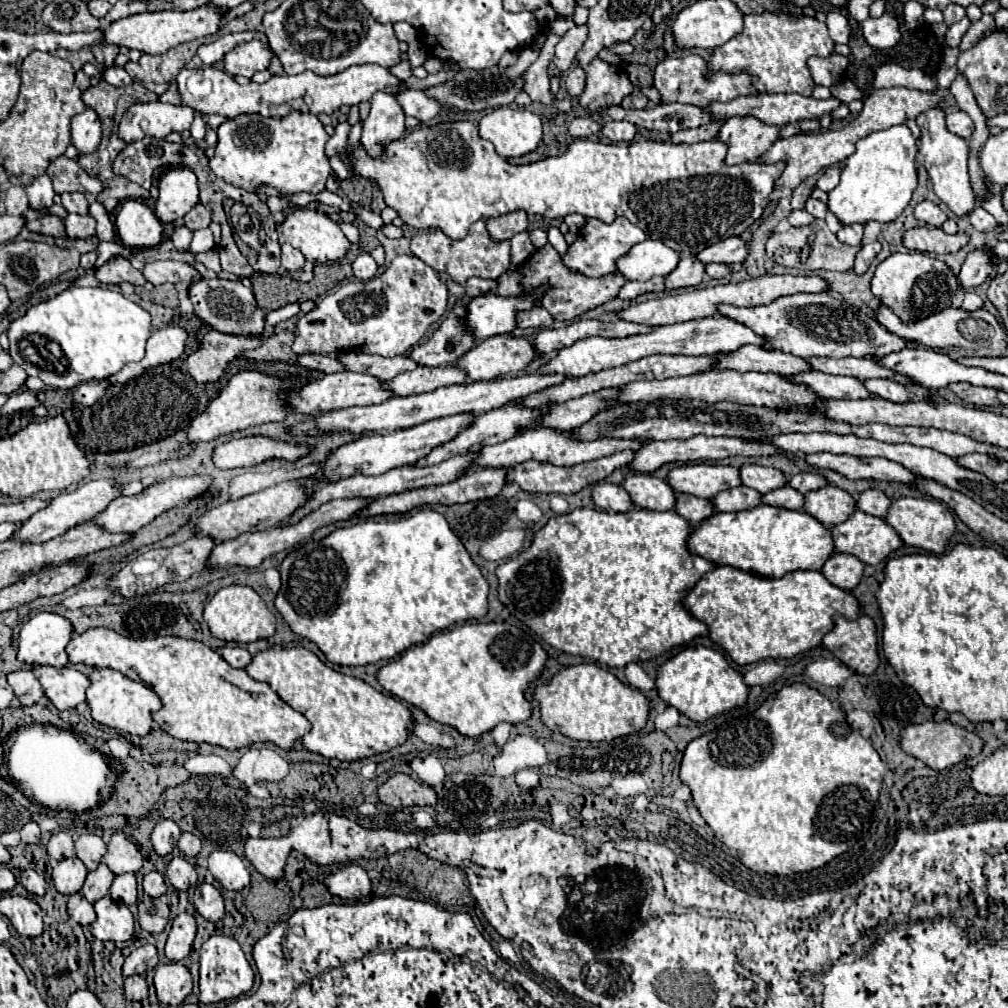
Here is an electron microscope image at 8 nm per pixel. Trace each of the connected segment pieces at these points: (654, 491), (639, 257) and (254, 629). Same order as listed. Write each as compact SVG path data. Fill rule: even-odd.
M629 473L621 485L629 493L633 505L641 509L669 511L675 505L675 491L669 483L649 473Z
M645 239L619 259L617 271L629 281L647 281L655 275L669 275L677 267L679 259L681 255L669 249L663 241Z
M227 585L221 587L213 599L203 609L203 619L207 621L211 635L223 641L249 643L257 639L267 639L275 633L275 615L267 609L265 601L247 585Z

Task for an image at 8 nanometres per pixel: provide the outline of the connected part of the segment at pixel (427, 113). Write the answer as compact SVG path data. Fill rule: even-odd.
M403 91L397 95L397 101L401 103L405 115L413 115L419 121L431 121L441 109L445 109L445 105L441 107L439 101L427 97L423 91Z

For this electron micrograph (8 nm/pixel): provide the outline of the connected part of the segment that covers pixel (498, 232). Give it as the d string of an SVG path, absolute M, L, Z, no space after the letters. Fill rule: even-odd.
M511 211L499 217L487 219L487 231L493 241L505 241L511 239L513 235L521 233L527 229L527 213L525 211Z

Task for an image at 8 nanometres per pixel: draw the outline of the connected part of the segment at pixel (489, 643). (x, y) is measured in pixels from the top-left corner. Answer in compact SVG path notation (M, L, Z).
M463 623L435 633L429 643L409 647L395 661L379 669L377 681L393 697L425 711L429 719L449 725L465 737L477 737L491 731L497 723L521 723L531 715L531 703L525 699L523 691L541 675L545 661L547 653L543 647L529 633L511 623Z

